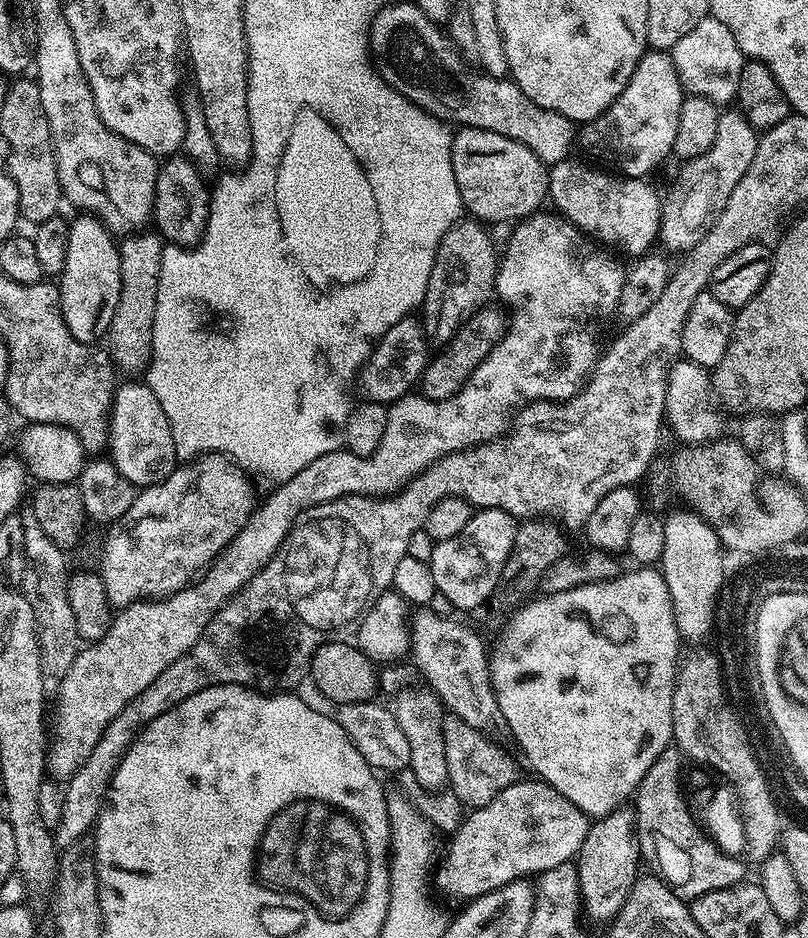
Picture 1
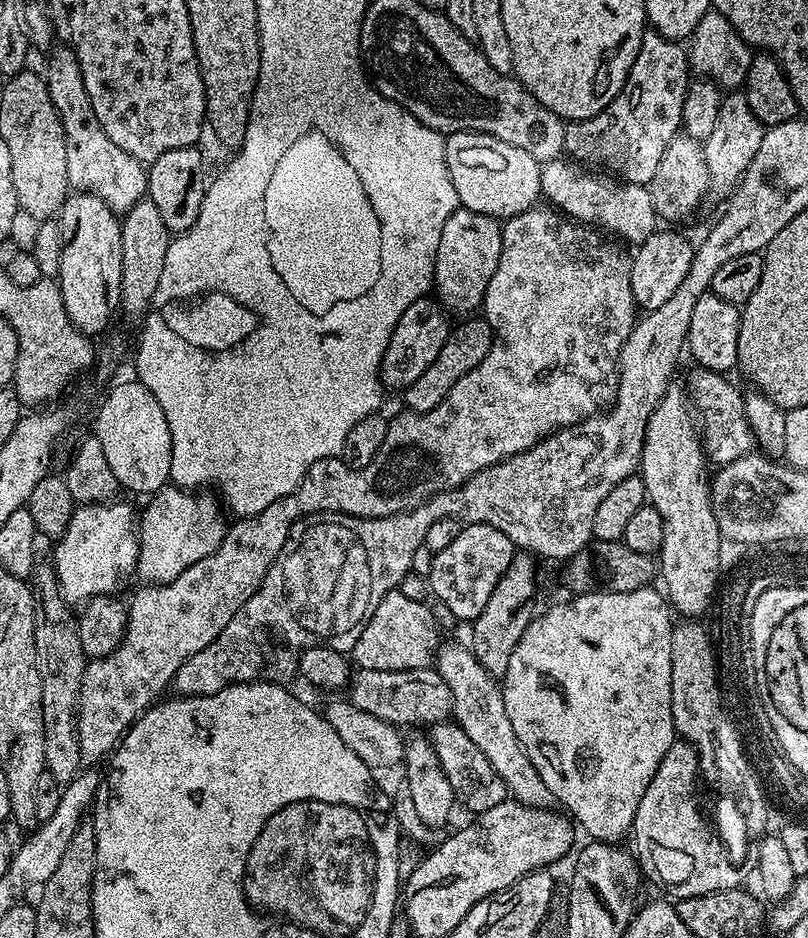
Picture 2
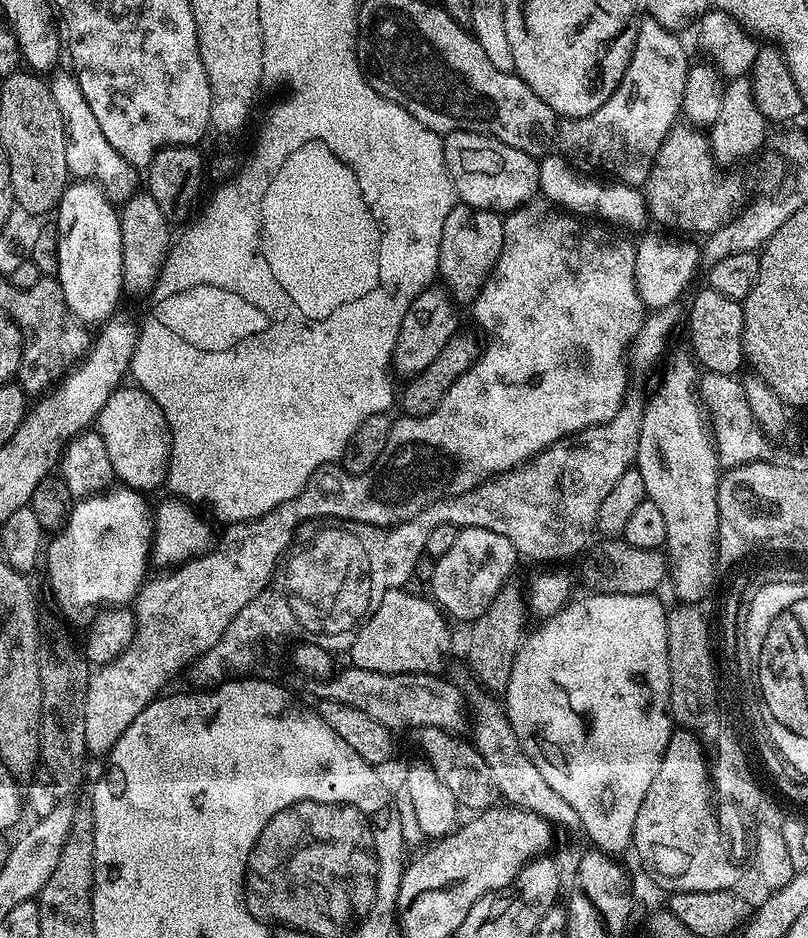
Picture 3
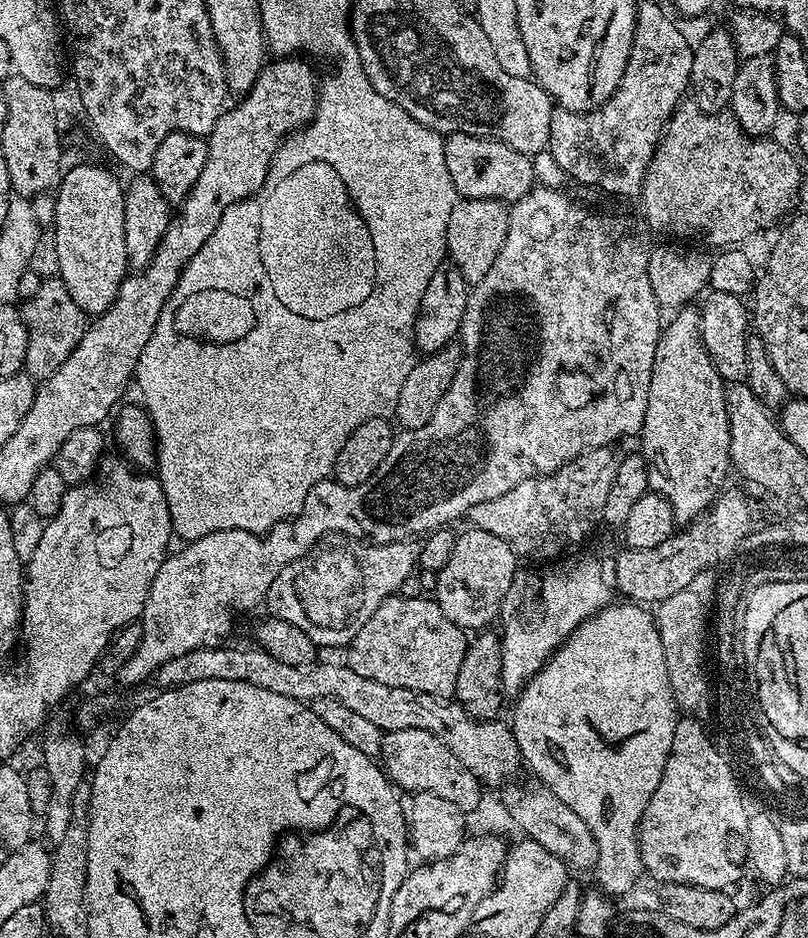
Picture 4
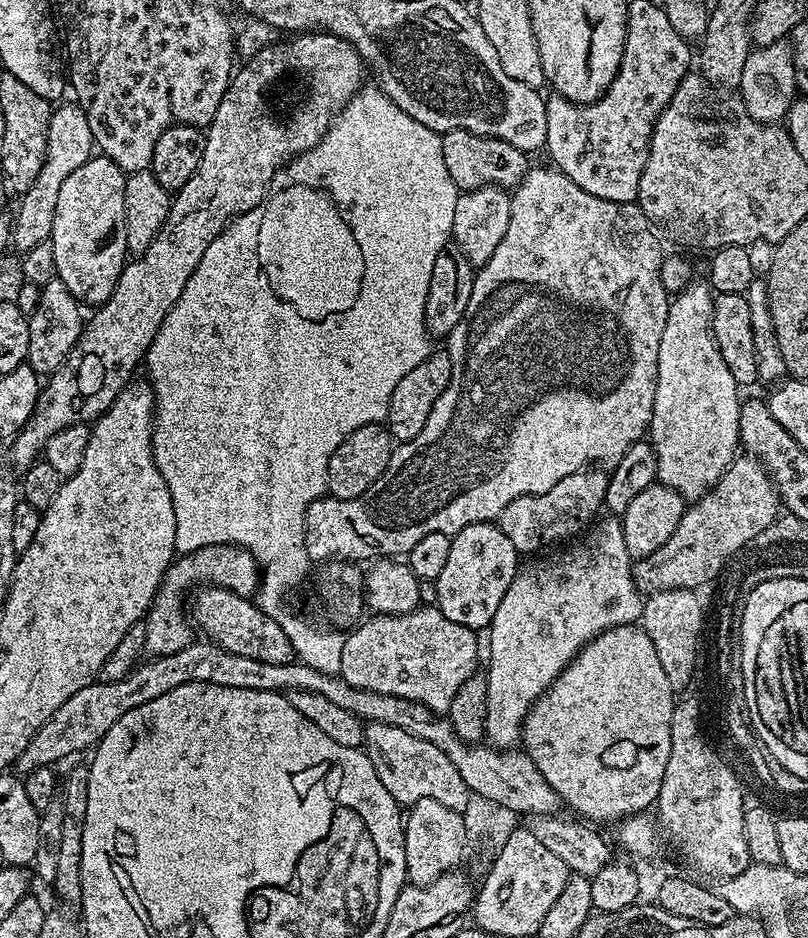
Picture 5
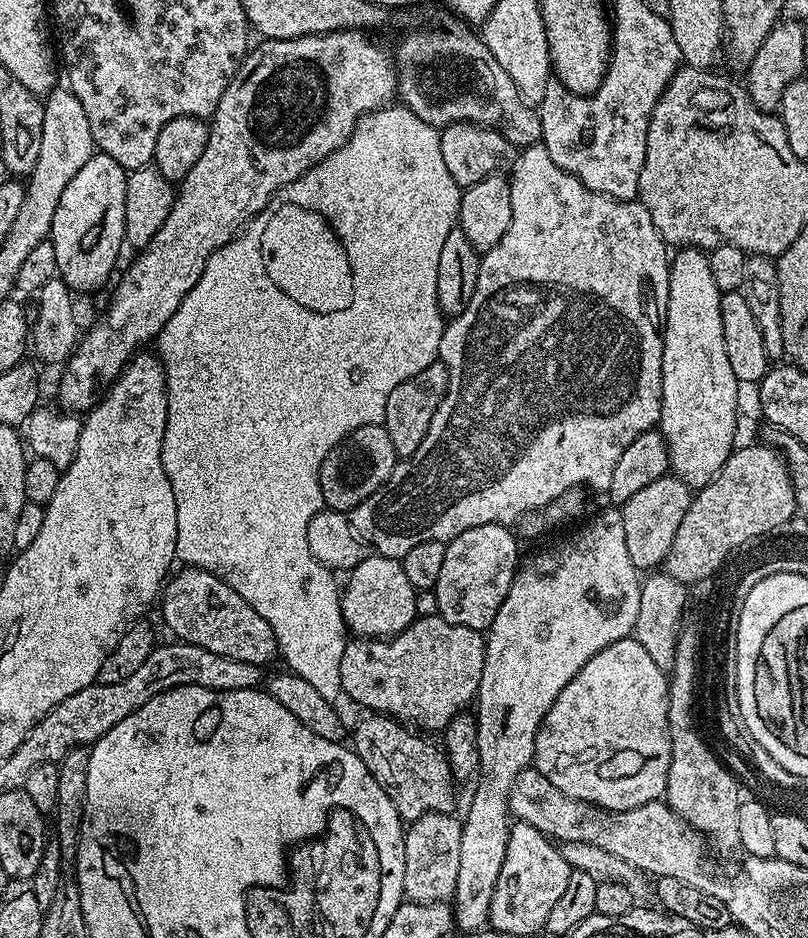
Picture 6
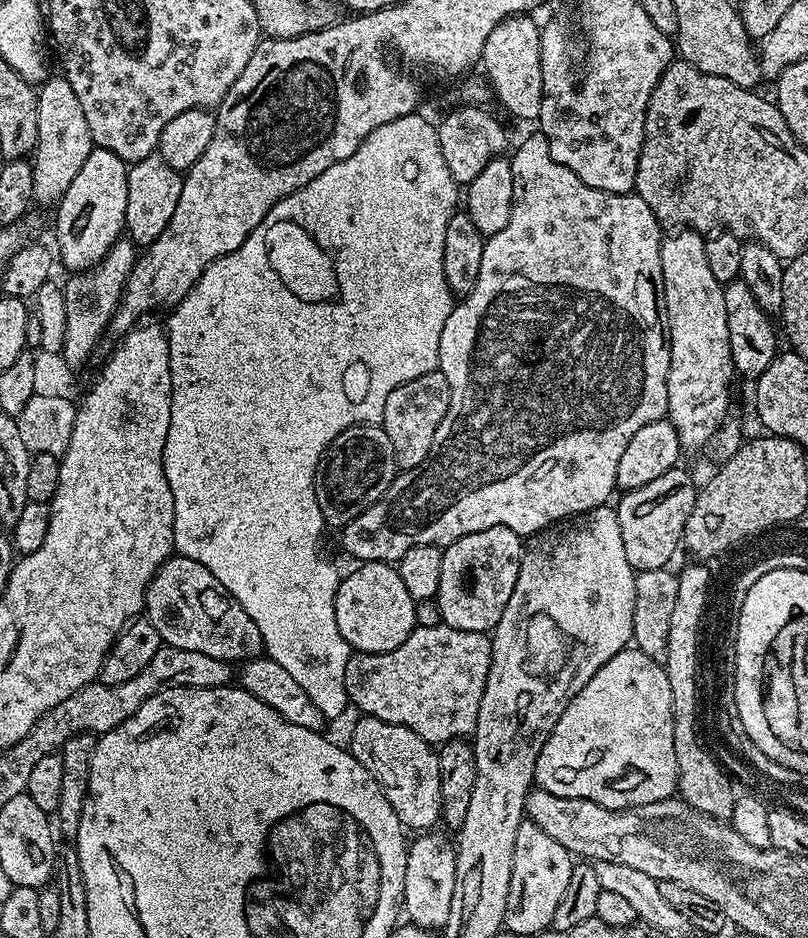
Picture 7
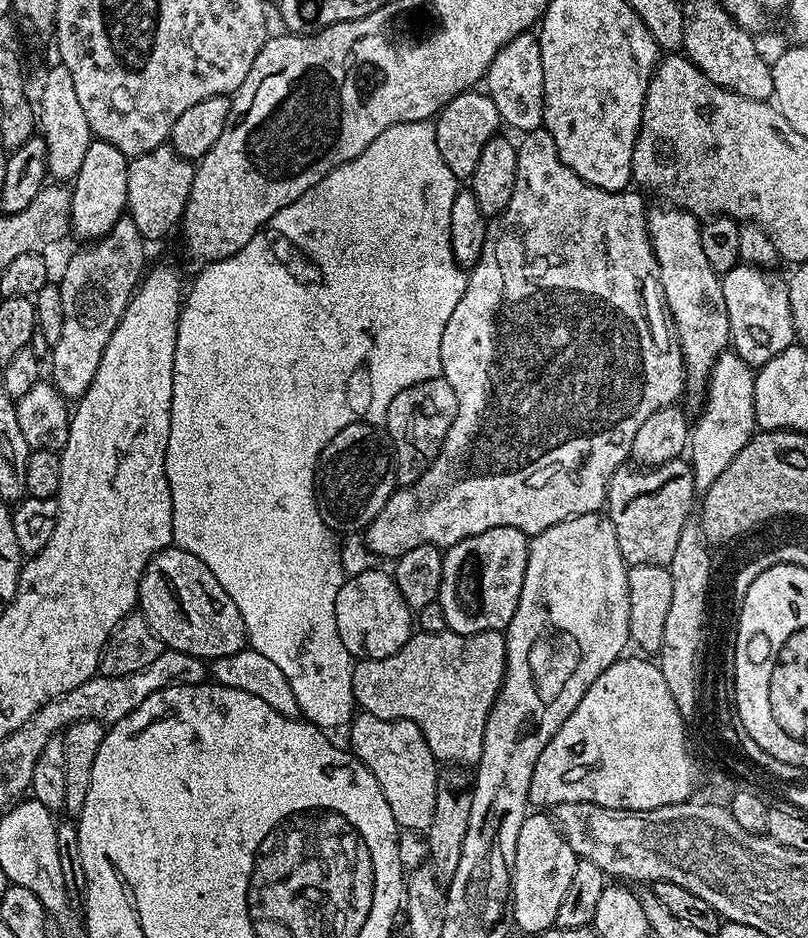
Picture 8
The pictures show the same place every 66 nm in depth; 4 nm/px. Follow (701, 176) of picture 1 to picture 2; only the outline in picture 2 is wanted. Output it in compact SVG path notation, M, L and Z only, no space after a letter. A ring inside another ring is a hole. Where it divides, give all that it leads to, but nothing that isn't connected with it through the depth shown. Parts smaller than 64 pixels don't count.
M732 90L720 101L718 122L708 140L703 141L704 165L708 171L711 191L731 193L744 172L754 162L754 154L758 154L758 146L762 146L762 138L766 125L754 118L754 110L750 110L750 102L744 97L743 91Z

